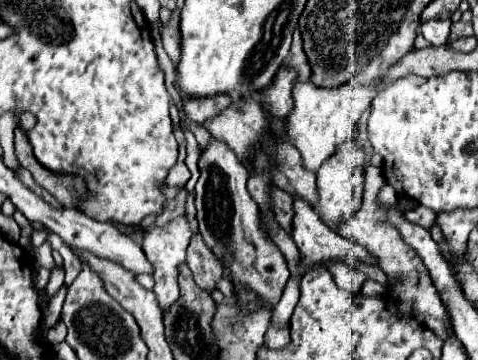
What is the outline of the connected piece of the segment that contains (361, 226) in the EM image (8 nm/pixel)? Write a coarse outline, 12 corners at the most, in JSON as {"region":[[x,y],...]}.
{"region":[[369,166],[361,210],[337,234],[391,276],[399,316],[443,342],[449,314],[423,260],[377,212],[381,168]]}

